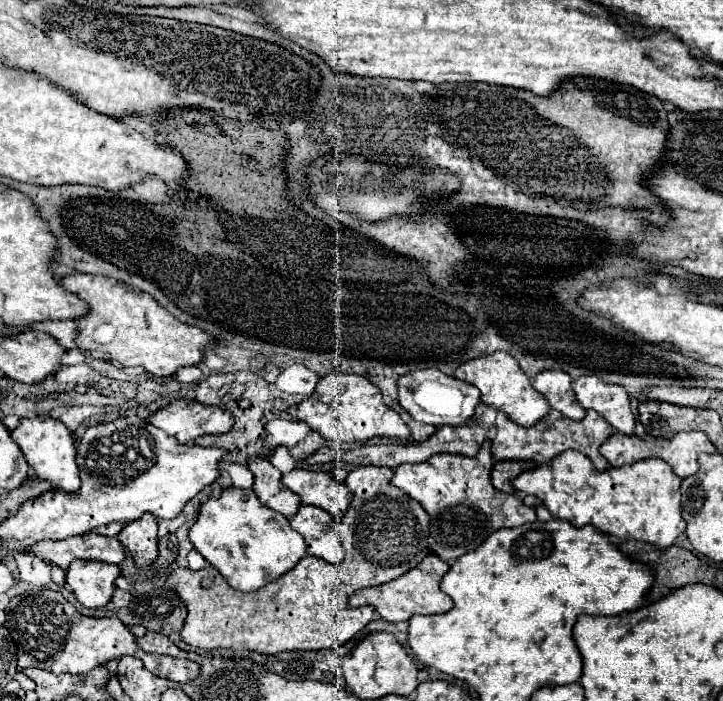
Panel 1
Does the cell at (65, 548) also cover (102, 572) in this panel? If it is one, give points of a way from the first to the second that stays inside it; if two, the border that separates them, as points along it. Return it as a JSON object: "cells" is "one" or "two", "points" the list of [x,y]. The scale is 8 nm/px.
{"cells":"two","points":[[65,570],[68,570],[68,567],[70,566],[70,563],[72,561],[80,559],[103,561],[109,564],[119,565]]}

